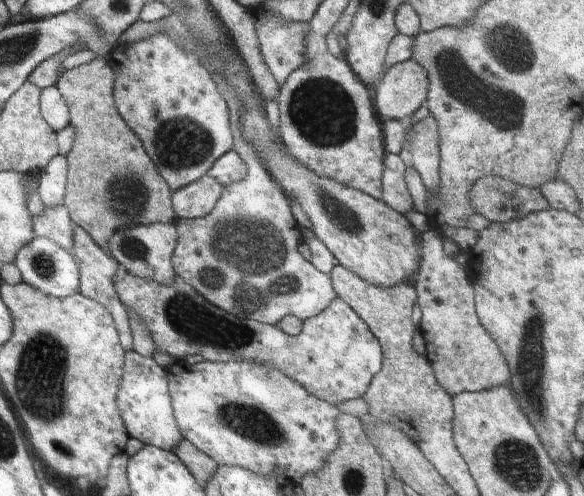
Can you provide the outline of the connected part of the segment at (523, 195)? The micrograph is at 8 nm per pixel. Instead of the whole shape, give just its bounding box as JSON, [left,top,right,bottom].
[469,175,550,224]

